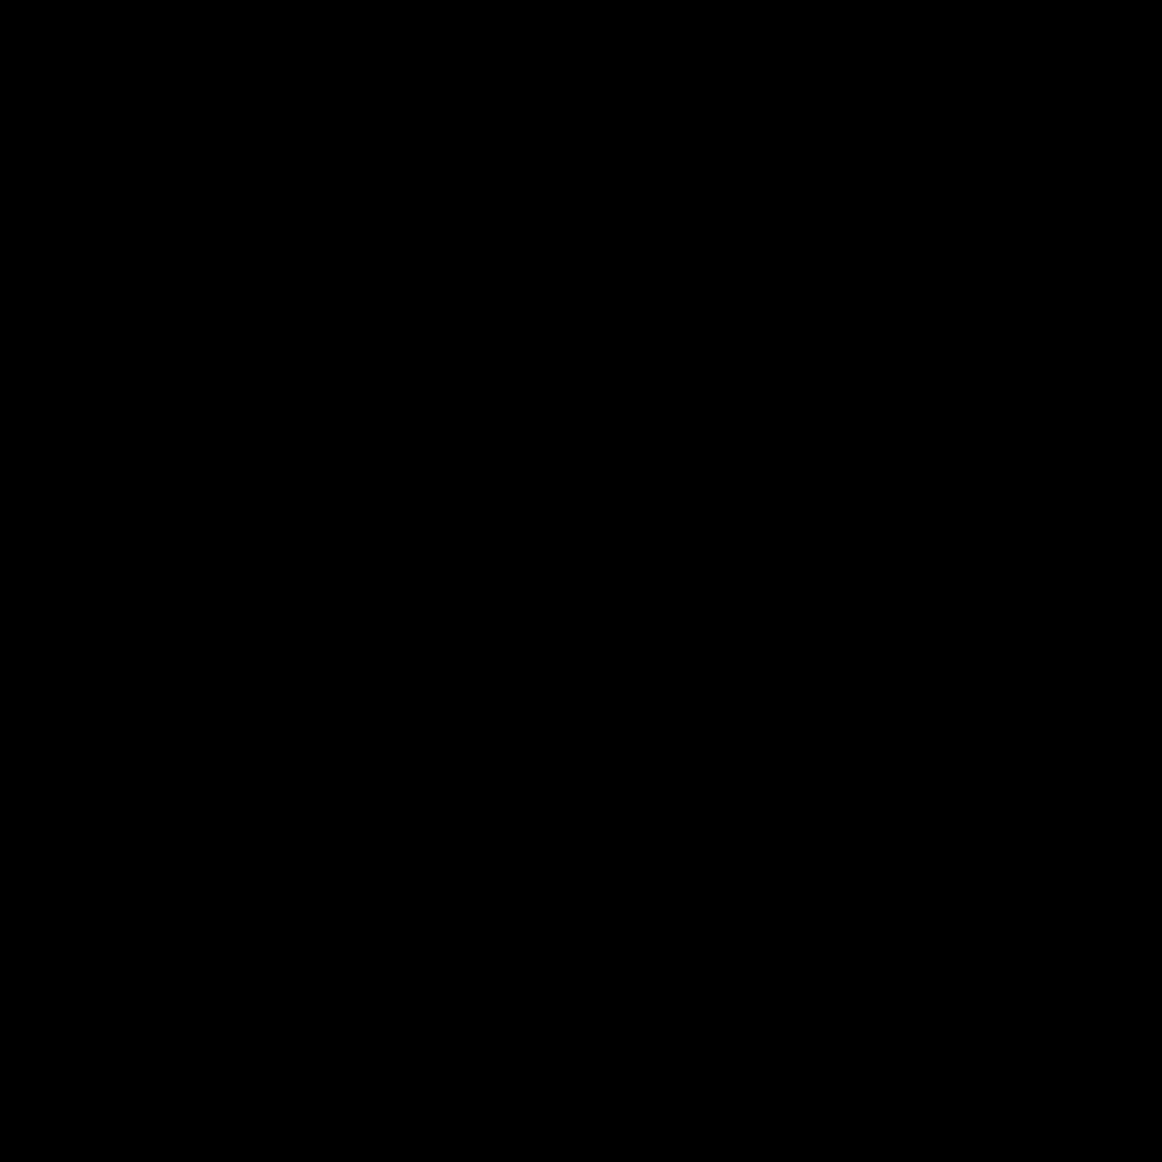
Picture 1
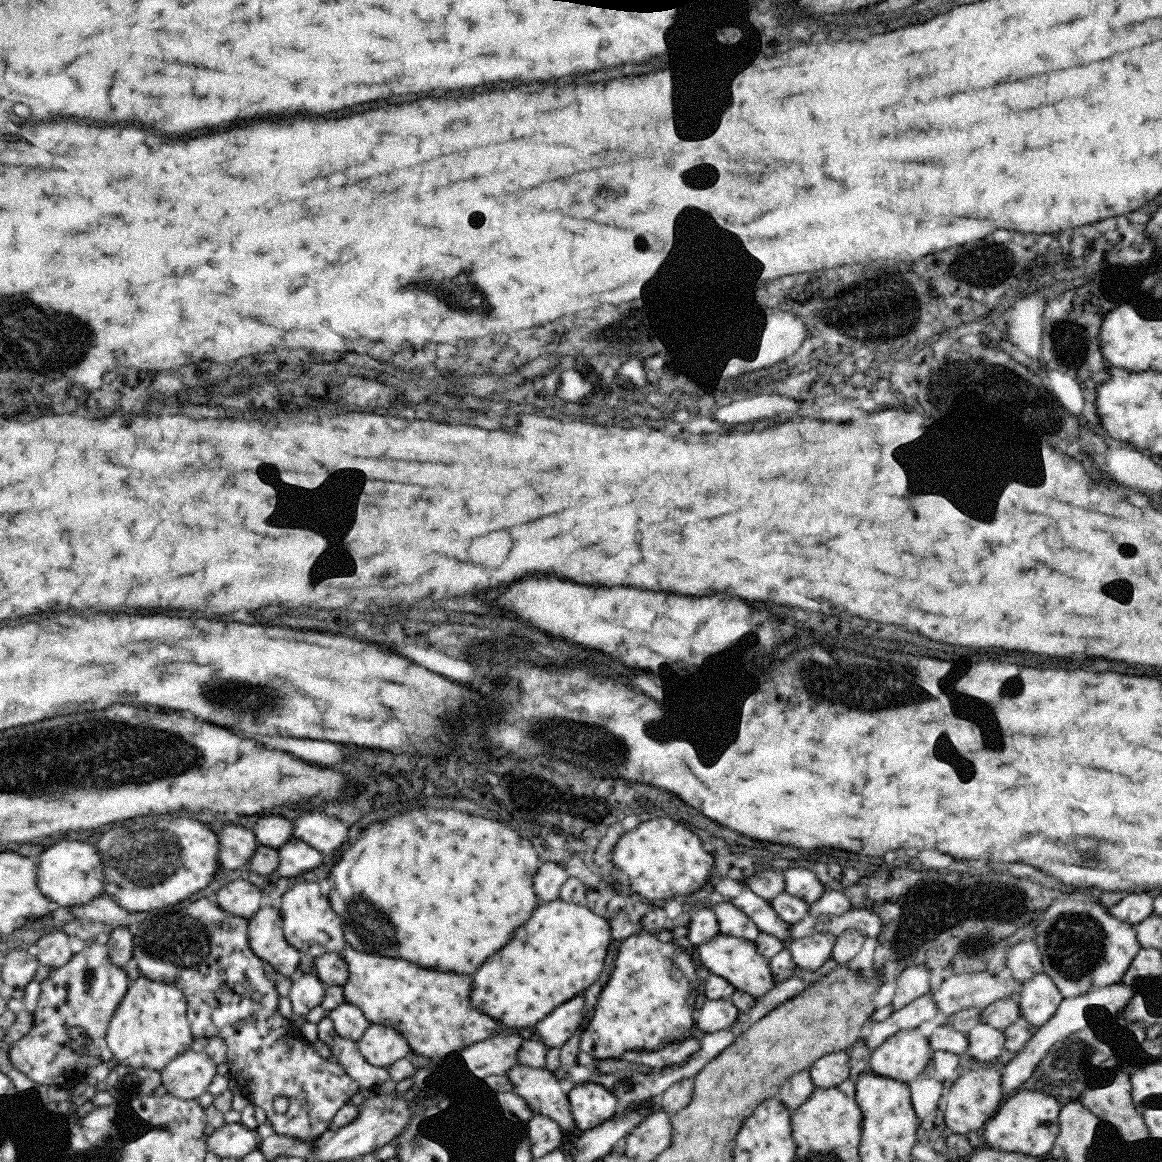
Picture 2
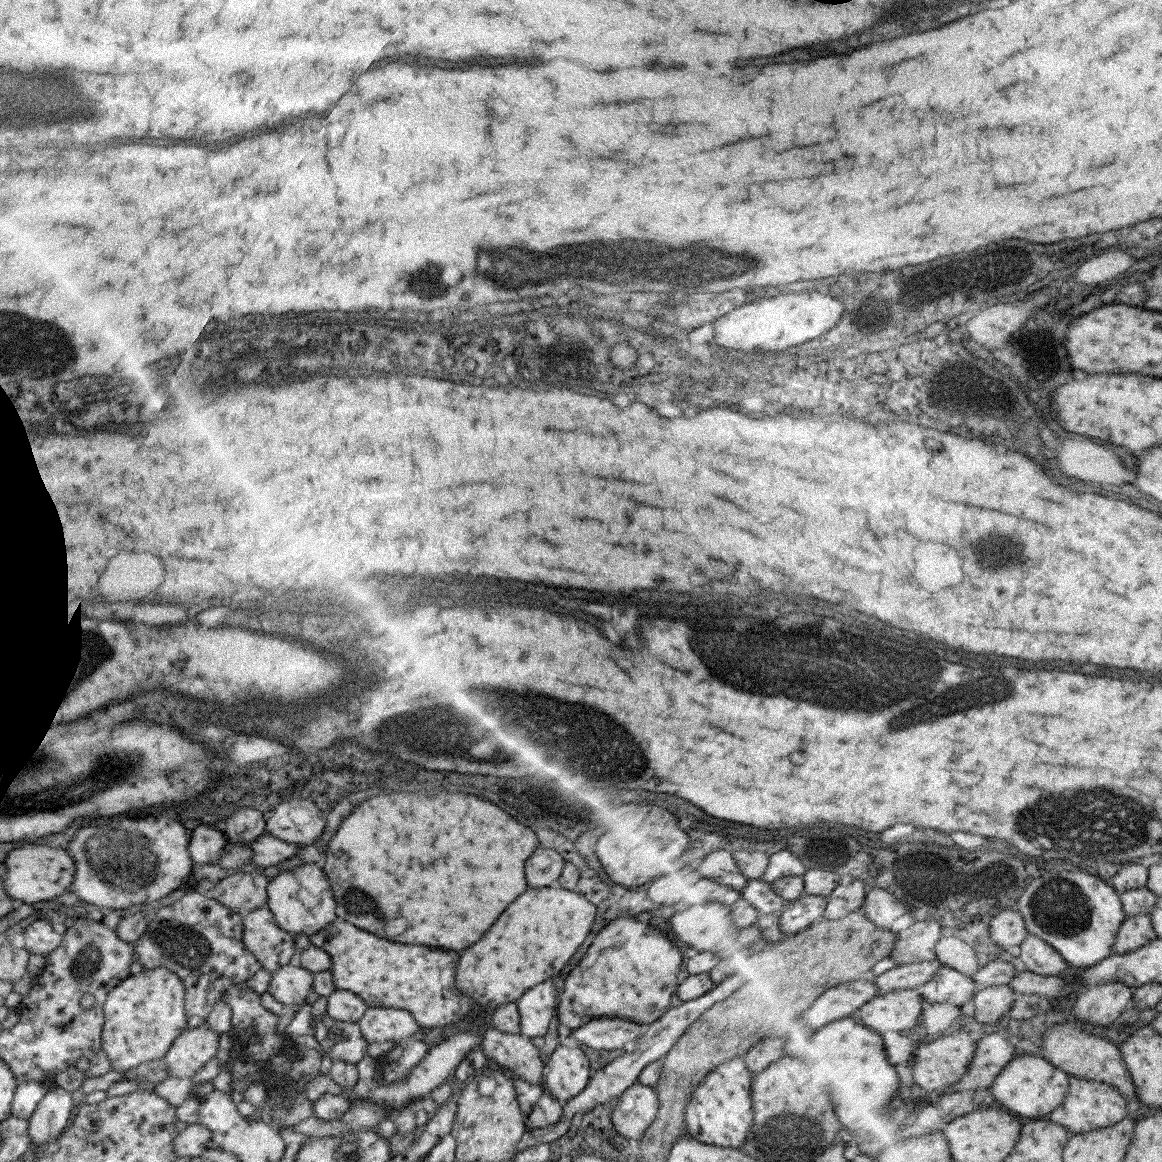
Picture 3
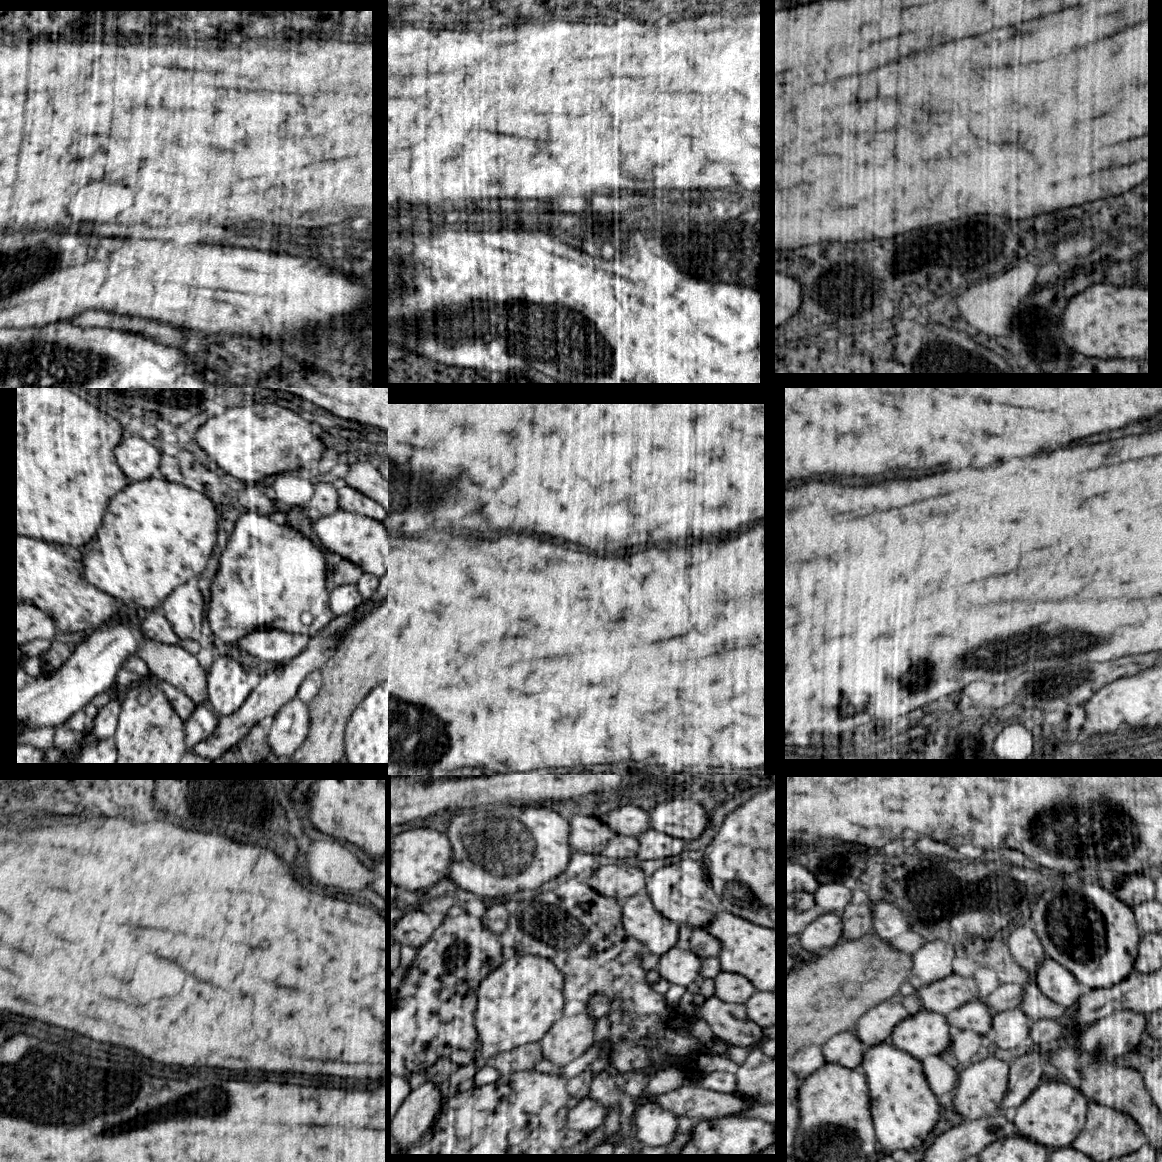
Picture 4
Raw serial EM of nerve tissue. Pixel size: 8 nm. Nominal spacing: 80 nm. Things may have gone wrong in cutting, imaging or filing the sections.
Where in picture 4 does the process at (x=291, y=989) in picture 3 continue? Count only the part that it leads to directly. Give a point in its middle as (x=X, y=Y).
(x=678, y=965)

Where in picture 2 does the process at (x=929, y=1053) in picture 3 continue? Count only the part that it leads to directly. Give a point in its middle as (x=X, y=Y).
(x=974, y=1097)

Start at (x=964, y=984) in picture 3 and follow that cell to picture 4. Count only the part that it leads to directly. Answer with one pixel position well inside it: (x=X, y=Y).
(x=977, y=1017)

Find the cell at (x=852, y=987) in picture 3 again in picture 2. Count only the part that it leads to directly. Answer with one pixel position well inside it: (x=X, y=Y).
(x=911, y=1017)

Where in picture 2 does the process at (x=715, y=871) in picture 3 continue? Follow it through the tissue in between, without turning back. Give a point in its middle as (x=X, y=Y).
(x=761, y=914)

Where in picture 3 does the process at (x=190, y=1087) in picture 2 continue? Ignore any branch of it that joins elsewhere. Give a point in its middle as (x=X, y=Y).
(x=196, y=1049)

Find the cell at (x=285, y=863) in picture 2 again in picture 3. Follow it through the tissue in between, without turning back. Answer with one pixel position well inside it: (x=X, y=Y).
(x=268, y=852)

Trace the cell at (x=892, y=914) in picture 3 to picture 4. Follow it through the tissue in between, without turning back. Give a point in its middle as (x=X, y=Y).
(x=888, y=920)

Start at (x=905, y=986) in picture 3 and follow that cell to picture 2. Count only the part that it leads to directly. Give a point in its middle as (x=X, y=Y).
(x=973, y=990)

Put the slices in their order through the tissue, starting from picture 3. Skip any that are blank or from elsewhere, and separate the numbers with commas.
3, 4, 2

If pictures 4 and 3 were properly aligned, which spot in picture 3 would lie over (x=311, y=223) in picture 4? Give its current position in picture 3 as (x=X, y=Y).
(x=334, y=595)

